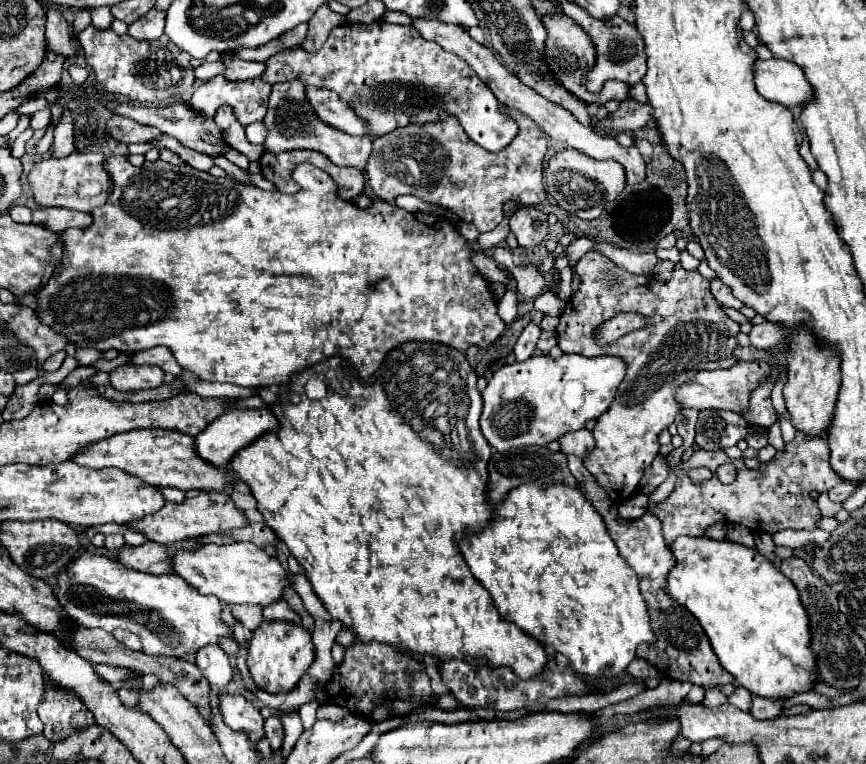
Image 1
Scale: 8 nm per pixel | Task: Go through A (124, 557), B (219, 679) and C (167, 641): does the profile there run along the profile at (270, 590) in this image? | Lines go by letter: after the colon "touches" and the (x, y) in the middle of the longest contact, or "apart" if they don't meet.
A: touches (170, 563)
B: apart
C: touches (196, 589)

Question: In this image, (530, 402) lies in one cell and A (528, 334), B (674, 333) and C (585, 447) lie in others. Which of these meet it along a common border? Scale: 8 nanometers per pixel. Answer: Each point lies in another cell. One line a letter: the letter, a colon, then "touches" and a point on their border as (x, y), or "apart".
A: touches (526, 358)
B: touches (621, 381)
C: touches (571, 431)

